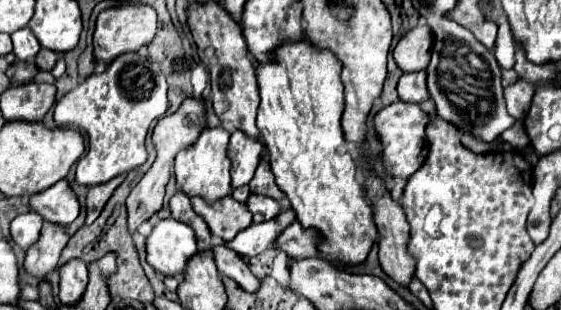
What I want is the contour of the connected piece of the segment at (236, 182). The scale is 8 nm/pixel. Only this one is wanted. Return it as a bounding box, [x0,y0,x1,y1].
[227,131,263,189]

